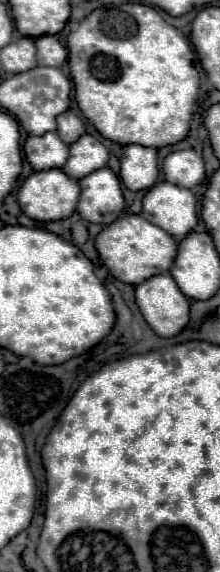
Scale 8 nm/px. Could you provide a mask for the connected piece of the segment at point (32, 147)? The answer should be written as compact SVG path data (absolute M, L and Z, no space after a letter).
M55 131L45 133L41 137L29 135L23 145L25 157L35 171L63 167L67 161L67 149L69 147L63 141L59 141L59 135Z

